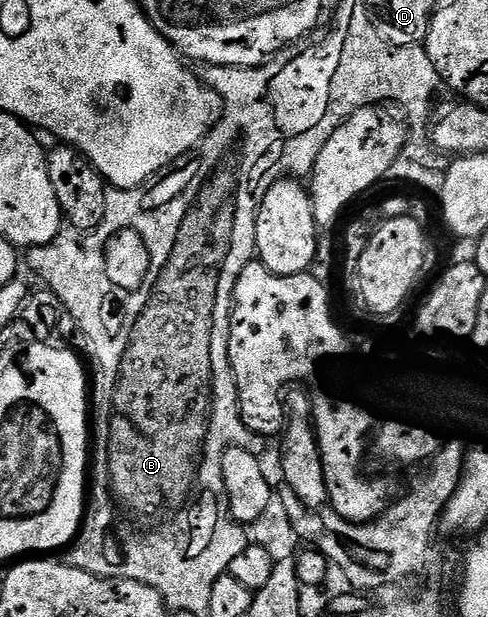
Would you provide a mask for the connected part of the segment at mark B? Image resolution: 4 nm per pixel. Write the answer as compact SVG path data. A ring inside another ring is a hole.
M338 28L335 32L328 33L315 48L310 48L307 52L300 53L295 60L288 61L282 69L270 68L271 66L261 68L207 67L204 83L222 100L222 117L214 123L214 128L202 140L196 155L143 187L107 191L104 222L100 222L100 226L93 232L80 232L76 228L66 226L50 244L29 251L31 270L46 283L43 285L49 291L54 292L56 298L63 304L69 319L72 318L78 323L79 333L83 337L94 336L94 348L98 348L98 364L102 364L102 368L98 368L97 376L92 378L92 396L102 396L100 400L104 406L106 390L110 392L108 435L102 441L100 461L106 468L110 493L118 507L152 510L161 503L182 500L182 496L202 496L202 506L228 506L228 494L224 486L224 451L222 449L246 446L251 443L249 440L252 440L252 433L242 421L242 412L238 409L238 387L234 371L228 360L228 338L230 337L230 311L234 309L234 291L238 275L244 270L244 266L252 263L256 256L256 222L258 221L256 204L262 204L260 198L265 198L274 189L275 184L287 178L309 177L320 150L324 150L324 144L332 138L332 134L348 117L365 108L386 106L382 104L398 104L410 119L422 124L430 116L430 99L433 98L434 91L440 88L438 71L436 66L432 66L432 58L428 58L425 47L399 48L397 52L390 52L390 44L387 44L385 48L378 48L378 40L373 35L371 36L366 36L362 40L367 52L354 52L351 56L349 52L354 40L346 36L344 29ZM190 360L214 360L207 366L199 388L192 381L186 380L194 372L194 364ZM197 400L206 408L214 404L215 429L210 428L207 432L194 436L193 430L189 428L189 424L194 420L189 408L190 404L196 403ZM203 450L208 452L206 468L204 464L196 464L196 452Z

